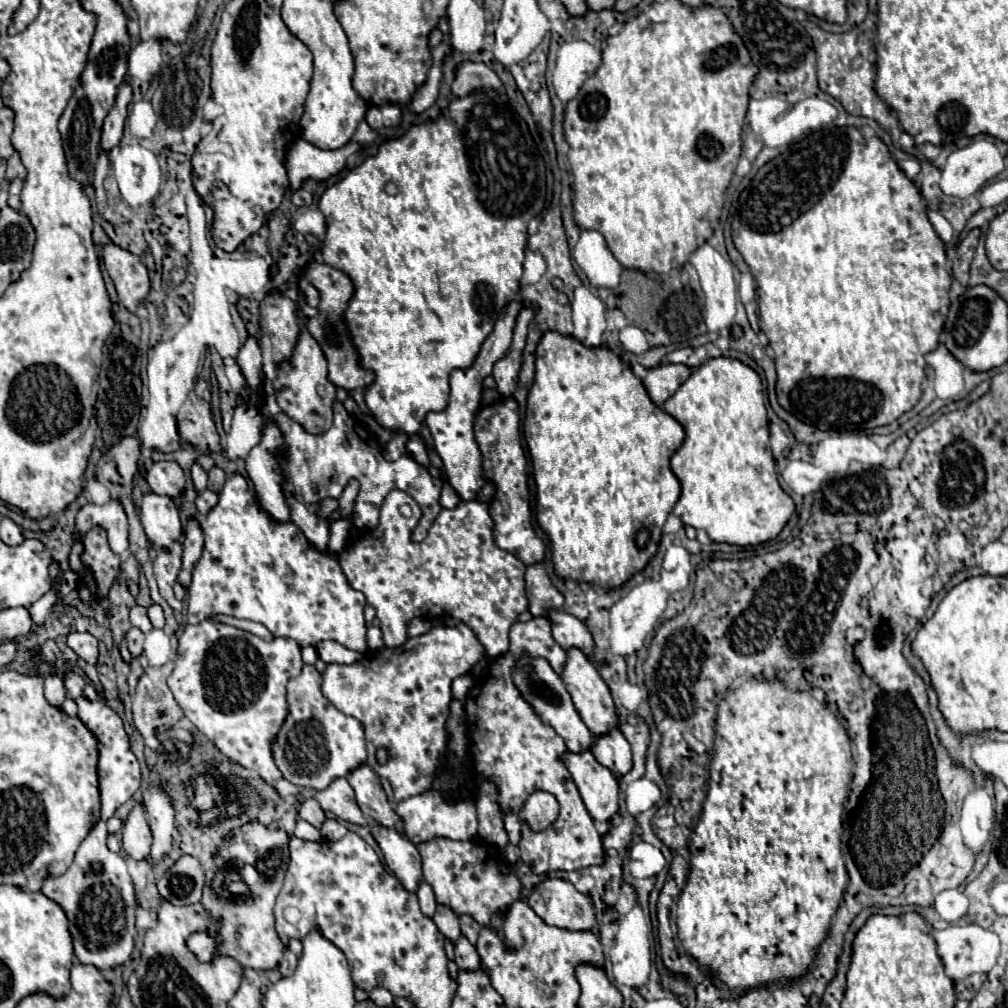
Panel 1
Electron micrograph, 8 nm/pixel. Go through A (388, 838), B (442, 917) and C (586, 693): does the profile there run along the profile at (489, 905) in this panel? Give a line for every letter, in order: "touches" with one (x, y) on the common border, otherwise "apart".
A: touches (421, 861)
B: touches (449, 907)
C: apart

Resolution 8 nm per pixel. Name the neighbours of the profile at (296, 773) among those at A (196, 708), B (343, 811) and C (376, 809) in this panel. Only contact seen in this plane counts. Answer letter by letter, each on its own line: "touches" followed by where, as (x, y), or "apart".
A: touches (283, 723)
B: touches (330, 783)
C: touches (355, 767)

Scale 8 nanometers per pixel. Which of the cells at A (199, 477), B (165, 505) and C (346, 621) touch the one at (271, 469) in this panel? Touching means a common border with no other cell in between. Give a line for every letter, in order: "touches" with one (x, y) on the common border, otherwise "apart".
A: apart
B: apart
C: touches (265, 510)

